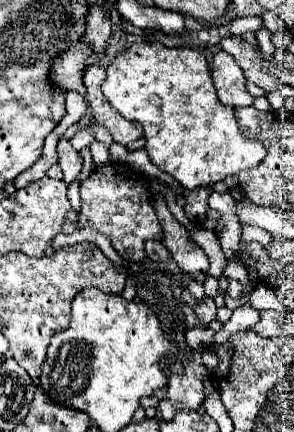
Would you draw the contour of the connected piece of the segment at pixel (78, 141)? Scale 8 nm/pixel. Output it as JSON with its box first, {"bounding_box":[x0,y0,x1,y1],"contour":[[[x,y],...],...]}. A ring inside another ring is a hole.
{"bounding_box":[71,125,95,151],"contour":[[[85,125],[83,129],[79,129],[79,133],[77,133],[75,137],[71,137],[71,145],[73,145],[77,151],[81,151],[85,145],[91,145],[93,141],[95,141],[95,137],[93,137],[89,125]]]}

